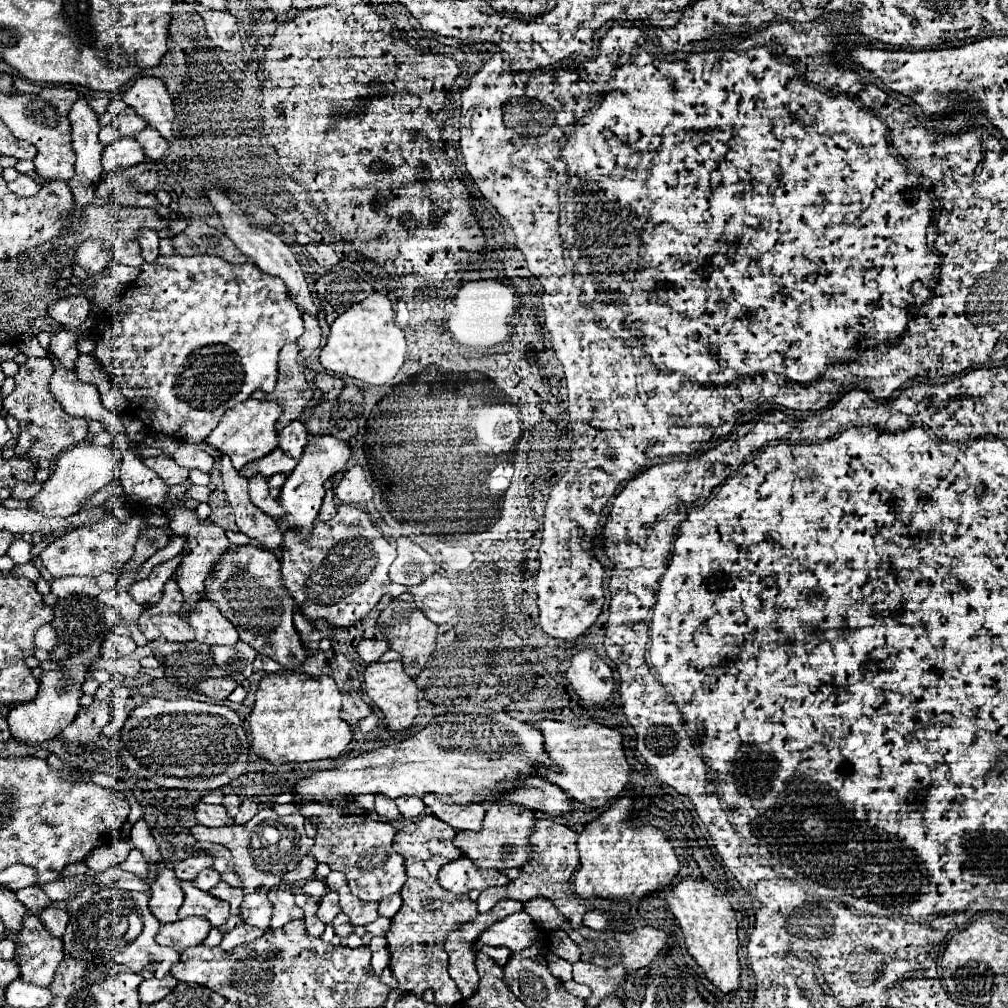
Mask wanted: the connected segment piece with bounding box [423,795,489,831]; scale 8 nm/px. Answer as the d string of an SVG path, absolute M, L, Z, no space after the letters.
M425 795L423 803L427 807L427 811L431 815L435 815L437 819L449 823L453 829L463 831L479 831L483 815L489 807L489 803L481 803L481 805L469 805L469 807L455 807L449 803L443 803L441 799L437 799L435 795Z

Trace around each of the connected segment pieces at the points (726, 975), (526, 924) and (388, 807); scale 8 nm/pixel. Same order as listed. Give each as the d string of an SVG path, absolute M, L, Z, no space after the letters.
M691 877L683 879L677 887L667 887L667 891L661 891L659 897L663 897L663 901L669 903L671 913L675 915L675 919L681 925L687 951L697 961L697 965L703 969L705 977L721 993L737 991L741 987L741 983L739 983L741 967L739 967L738 957L738 921L727 897L723 893L719 895L719 889L715 889L709 881L705 881L705 879L697 881Z
M519 911L487 927L475 939L473 951L479 951L483 945L503 945L503 947L509 947L511 951L521 951L531 947L537 931L533 919L525 911Z
M375 795L375 811L381 815L381 819L385 821L395 821L401 819L401 813L395 805L393 799L387 799L385 795Z

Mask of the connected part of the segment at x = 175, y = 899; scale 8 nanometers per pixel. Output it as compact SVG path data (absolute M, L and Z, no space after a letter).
M165 867L151 883L149 909L161 923L177 921L177 911L183 905L183 889L175 871Z

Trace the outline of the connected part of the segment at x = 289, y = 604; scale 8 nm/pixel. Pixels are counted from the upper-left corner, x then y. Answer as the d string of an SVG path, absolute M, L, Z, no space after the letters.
M231 545L207 575L205 597L231 621L239 639L249 643L257 653L271 657L285 669L295 669L297 663L307 659L299 633L293 627L295 601L283 587L281 563L275 553L255 545Z

